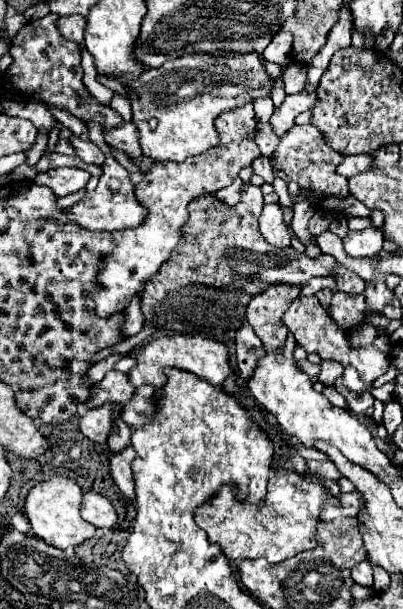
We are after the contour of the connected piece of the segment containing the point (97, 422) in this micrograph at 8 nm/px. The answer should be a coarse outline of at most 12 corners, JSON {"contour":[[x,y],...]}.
{"contour":[[102,405],[80,417],[80,431],[90,441],[104,445],[112,411]]}

